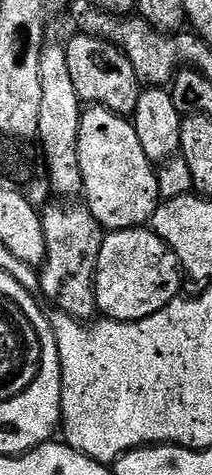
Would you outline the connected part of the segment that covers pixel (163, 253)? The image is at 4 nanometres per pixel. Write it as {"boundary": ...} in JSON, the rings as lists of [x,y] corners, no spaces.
{"boundary":[[[143,226],[140,228],[119,228],[117,230],[110,230],[103,235],[102,245],[100,246],[100,254],[96,262],[94,270],[94,297],[98,303],[97,311],[101,313],[105,319],[108,320],[123,320],[124,322],[132,322],[133,320],[143,320],[152,314],[156,314],[160,310],[164,310],[164,306],[171,304],[179,295],[178,287],[184,284],[184,273],[178,266],[178,259],[176,254],[172,254],[172,250],[166,245],[158,235],[155,234],[149,227]]]}

